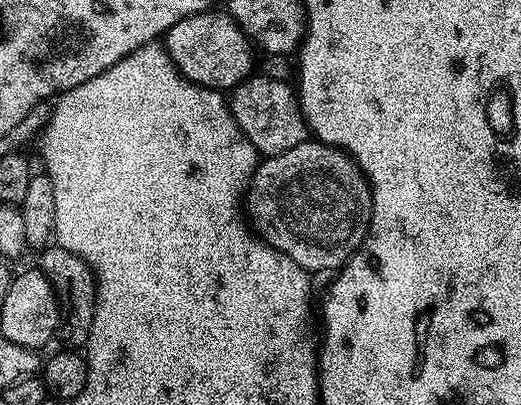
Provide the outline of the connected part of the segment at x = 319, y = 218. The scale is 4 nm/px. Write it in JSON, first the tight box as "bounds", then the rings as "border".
{"bounds":[244,139,370,275],"border":[[[307,139],[280,155],[259,160],[258,167],[254,170],[254,177],[250,181],[250,184],[246,186],[244,209],[248,217],[250,213],[251,218],[249,217],[249,220],[252,222],[257,236],[263,238],[266,244],[270,245],[276,251],[288,255],[288,259],[295,261],[302,269],[317,275],[321,269],[331,269],[331,271],[341,269],[362,248],[362,241],[366,237],[366,232],[370,229],[370,195],[370,182],[366,180],[365,173],[359,169],[353,157],[345,149],[338,149],[334,145],[325,145],[323,141],[317,139]]]}

